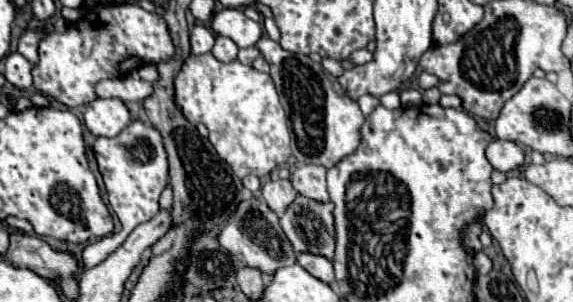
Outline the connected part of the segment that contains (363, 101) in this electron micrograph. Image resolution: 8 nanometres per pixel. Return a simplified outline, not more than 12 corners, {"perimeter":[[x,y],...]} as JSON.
{"perimeter":[[369,94],[359,98],[363,116],[369,116],[379,106],[379,100]]}

